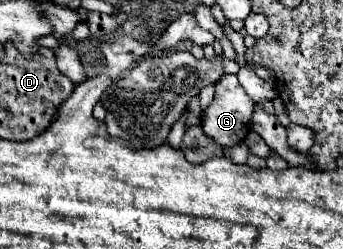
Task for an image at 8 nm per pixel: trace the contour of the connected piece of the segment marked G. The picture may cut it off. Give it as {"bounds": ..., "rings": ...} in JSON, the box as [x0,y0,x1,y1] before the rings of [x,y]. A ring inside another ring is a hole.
{"bounds":[202,75,254,147],"rings":[[[224,75],[216,83],[212,105],[206,109],[202,127],[218,145],[232,147],[250,131],[254,101],[248,97],[236,75]]]}

